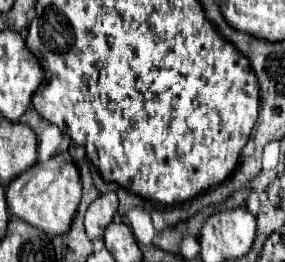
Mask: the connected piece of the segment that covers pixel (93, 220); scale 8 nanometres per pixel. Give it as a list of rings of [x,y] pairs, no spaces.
[[[105,193],[99,195],[87,209],[85,213],[85,229],[87,229],[87,237],[91,241],[101,239],[107,225],[113,221],[115,213],[119,207],[119,199],[115,193]]]

